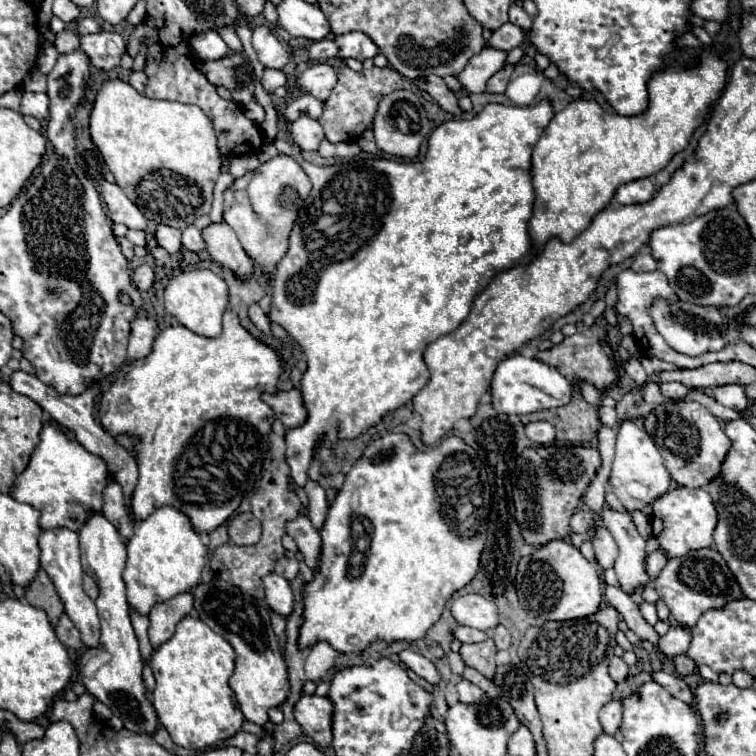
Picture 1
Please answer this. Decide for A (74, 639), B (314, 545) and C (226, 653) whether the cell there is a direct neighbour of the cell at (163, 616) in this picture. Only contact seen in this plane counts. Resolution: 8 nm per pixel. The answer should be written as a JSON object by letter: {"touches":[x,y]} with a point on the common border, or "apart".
{"A":"apart","B":"apart","C":{"touches":[173,633]}}

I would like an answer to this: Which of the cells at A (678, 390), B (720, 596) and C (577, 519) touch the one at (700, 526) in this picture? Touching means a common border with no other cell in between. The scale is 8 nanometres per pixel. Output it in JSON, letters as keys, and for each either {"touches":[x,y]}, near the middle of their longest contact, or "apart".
{"A":"apart","B":{"touches":[691,551]},"C":"apart"}

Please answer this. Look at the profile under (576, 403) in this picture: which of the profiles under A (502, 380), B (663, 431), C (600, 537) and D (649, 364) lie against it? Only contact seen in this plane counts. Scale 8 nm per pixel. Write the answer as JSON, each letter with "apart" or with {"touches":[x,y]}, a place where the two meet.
{"A":{"touches":[549,408]},"B":"apart","C":"apart","D":"apart"}

